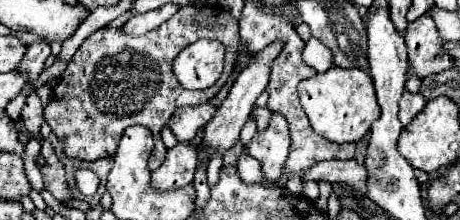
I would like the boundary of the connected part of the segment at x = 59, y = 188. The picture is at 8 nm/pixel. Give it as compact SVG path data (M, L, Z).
M41 141L41 155L47 161L47 167L41 169L43 173L43 181L45 181L45 189L59 199L61 203L67 203L73 199L71 189L67 185L67 177L65 177L65 167L63 163L57 159L55 149L49 145L49 141Z

